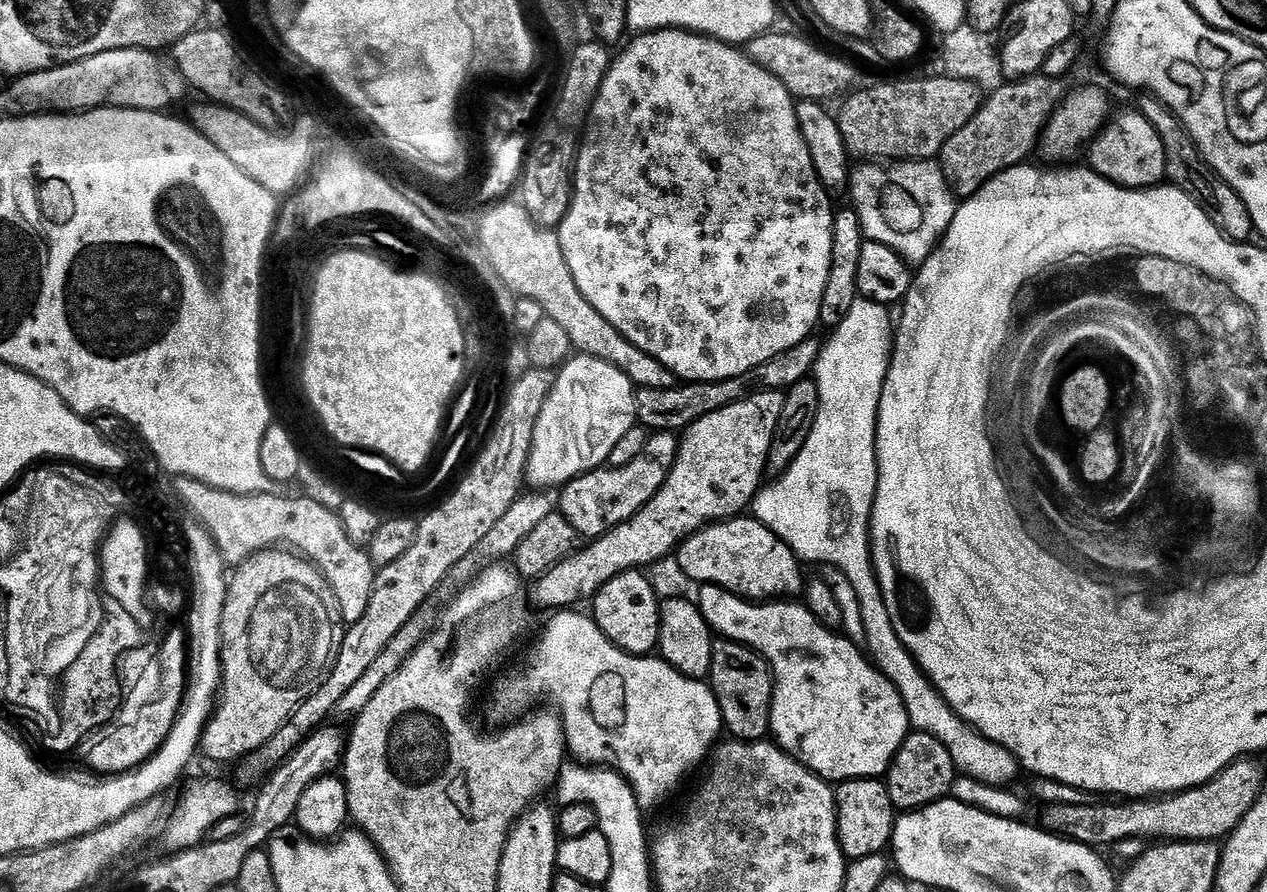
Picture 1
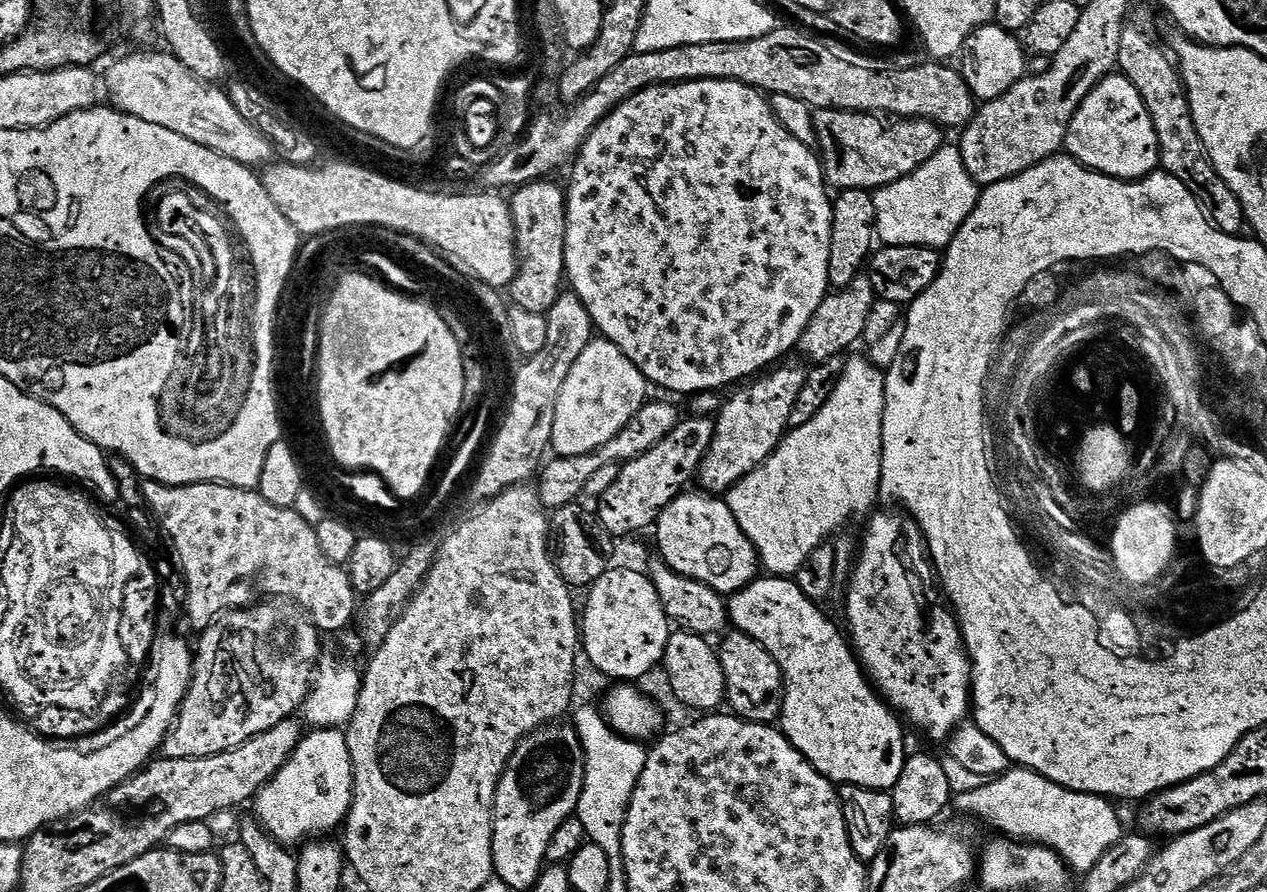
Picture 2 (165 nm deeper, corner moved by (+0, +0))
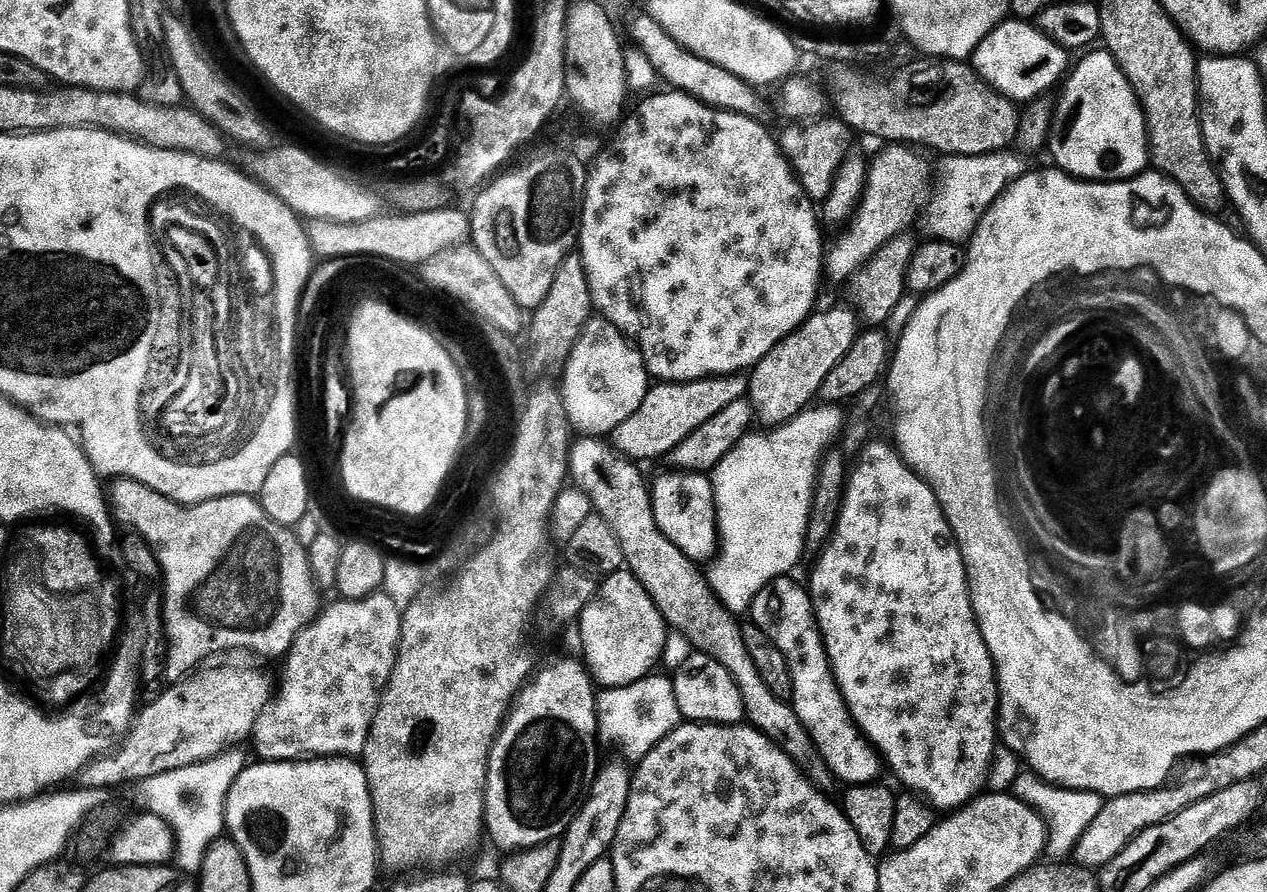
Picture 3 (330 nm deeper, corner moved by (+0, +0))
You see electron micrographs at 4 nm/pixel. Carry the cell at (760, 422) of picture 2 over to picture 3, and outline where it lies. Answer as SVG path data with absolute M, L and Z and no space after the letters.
M843 307L832 308L829 312L817 311L809 316L802 327L778 342L778 346L774 346L774 350L770 350L770 354L751 369L746 396L752 401L755 419L760 419L767 426L787 424L819 397L826 374L838 366L858 335L855 311Z

